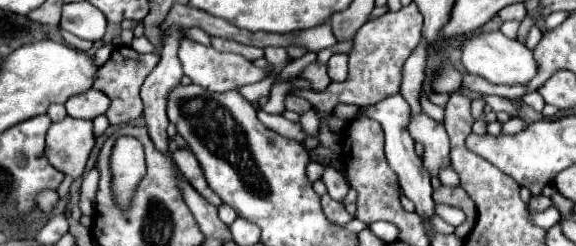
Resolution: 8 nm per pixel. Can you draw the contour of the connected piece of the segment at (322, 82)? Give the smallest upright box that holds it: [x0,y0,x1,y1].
[301,62,331,90]

